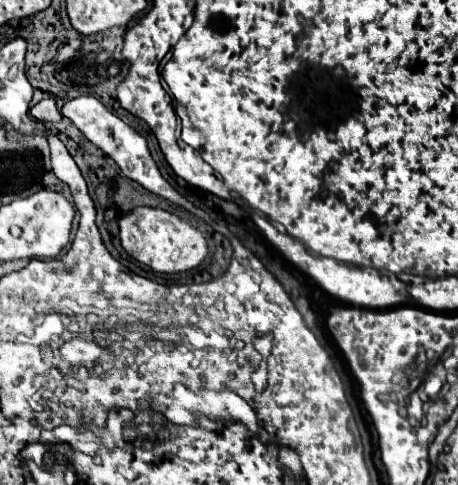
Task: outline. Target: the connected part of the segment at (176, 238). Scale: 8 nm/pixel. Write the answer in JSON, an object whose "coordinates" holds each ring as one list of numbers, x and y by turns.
{"coordinates":[[136,206,120,218,120,244,138,262,150,266,154,272,186,272,200,266,208,256,208,242,202,232,190,226,186,220,170,214,162,208]]}

